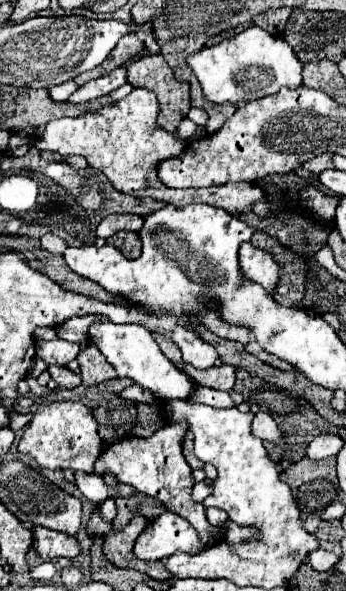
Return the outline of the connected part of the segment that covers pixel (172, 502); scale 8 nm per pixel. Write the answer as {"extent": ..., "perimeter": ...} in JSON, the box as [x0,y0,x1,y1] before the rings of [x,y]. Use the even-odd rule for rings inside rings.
{"extent":[95,422,219,548],"perimeter":[[[177,422],[177,424],[167,424],[167,426],[159,428],[149,438],[125,438],[123,442],[109,446],[97,458],[95,472],[97,474],[113,474],[119,482],[131,484],[139,492],[157,498],[159,502],[165,504],[167,510],[177,512],[179,516],[187,518],[193,524],[193,528],[197,530],[197,534],[203,542],[203,548],[211,548],[219,542],[219,532],[215,526],[209,524],[205,506],[191,498],[191,486],[195,484],[195,480],[191,476],[189,464],[185,462],[185,458],[181,454],[181,442],[183,442],[185,430],[187,430],[185,422],[181,422],[181,424]]]}

